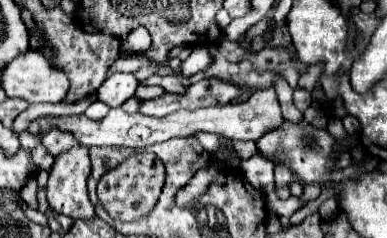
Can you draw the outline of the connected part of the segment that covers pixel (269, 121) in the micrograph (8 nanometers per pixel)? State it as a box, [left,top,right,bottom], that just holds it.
[28,89,282,147]

